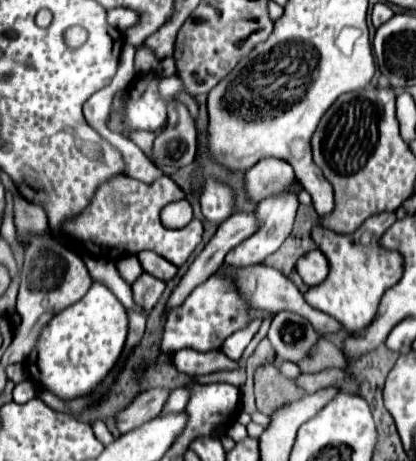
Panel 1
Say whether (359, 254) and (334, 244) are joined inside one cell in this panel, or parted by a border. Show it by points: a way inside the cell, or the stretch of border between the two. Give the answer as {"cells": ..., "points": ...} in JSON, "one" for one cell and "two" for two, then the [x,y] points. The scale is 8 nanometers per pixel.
{"cells":"one","points":[[352,254],[340,238]]}

